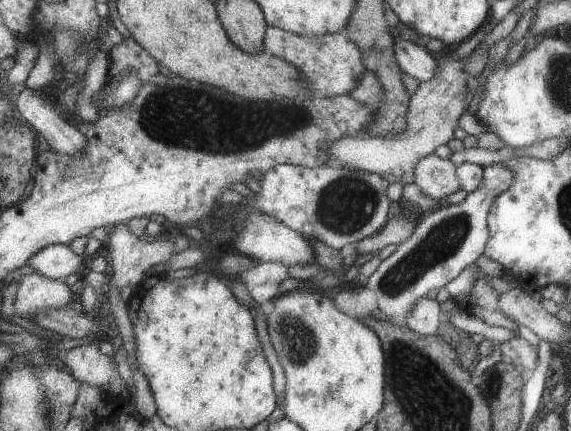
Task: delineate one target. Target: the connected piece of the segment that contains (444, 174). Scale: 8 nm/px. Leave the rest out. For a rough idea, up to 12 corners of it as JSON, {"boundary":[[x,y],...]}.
{"boundary":[[432,153],[415,166],[414,183],[445,202],[461,188],[457,165]]}

